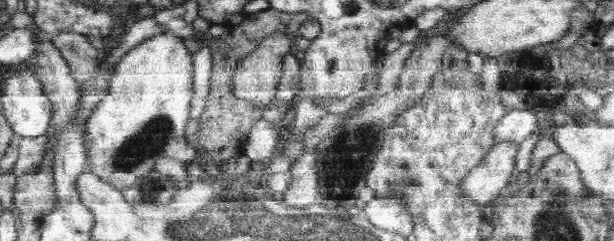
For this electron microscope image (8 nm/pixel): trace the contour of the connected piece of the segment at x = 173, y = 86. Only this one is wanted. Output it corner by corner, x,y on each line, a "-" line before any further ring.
171,30
146,36
132,44
113,64
107,94
94,108
86,124
89,136
88,171
120,191
155,169
161,158
172,158
189,163
198,158
197,150
186,141
190,125
190,100
194,90
193,54
184,45
186,37

